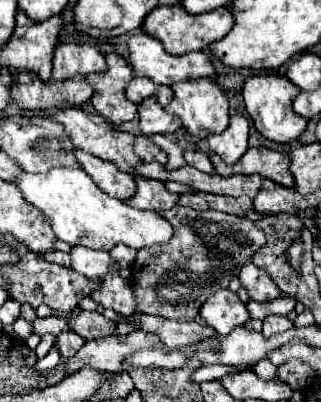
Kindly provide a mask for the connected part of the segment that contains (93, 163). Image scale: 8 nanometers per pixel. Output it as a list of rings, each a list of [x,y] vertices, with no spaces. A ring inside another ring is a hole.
[[[77,148],[75,152],[77,160],[81,162],[81,168],[95,180],[95,184],[105,190],[109,196],[115,196],[117,200],[127,200],[135,194],[137,184],[135,184],[135,176],[131,174],[123,174],[121,170],[117,170],[111,162],[103,162],[83,150]]]

